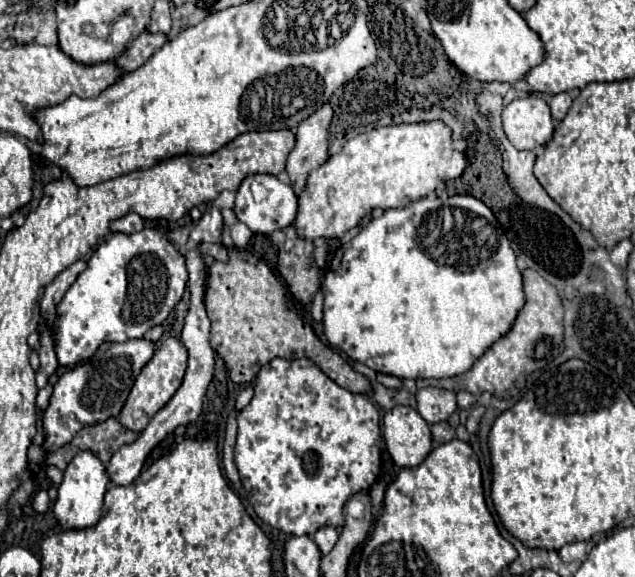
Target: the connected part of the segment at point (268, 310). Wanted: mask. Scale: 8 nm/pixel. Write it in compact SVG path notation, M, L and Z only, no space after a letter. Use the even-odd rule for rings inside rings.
M224 246L228 252L228 262L216 260L206 270L206 292L204 306L208 318L212 322L210 344L224 360L230 380L236 384L248 384L262 366L266 366L274 358L312 360L330 380L338 386L364 394L370 392L368 378L360 376L344 358L324 346L310 326L304 326L298 312L292 308L286 296L284 284L272 274L272 270L256 256L236 246ZM344 364L346 364L346 380L344 380Z

